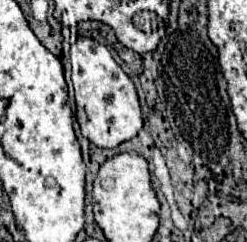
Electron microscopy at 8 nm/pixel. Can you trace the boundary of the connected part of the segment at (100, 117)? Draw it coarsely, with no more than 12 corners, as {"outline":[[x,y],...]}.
{"outline":[[95,39],[71,45],[83,137],[101,149],[143,127],[133,81]]}

